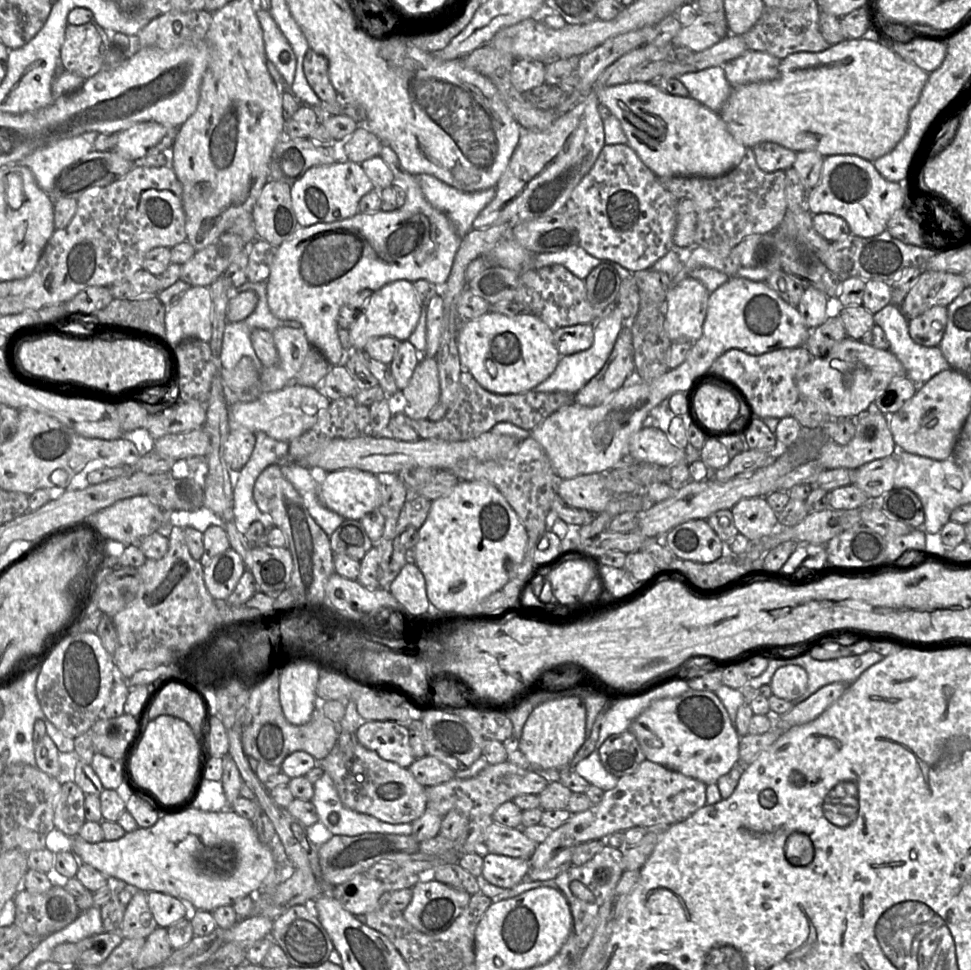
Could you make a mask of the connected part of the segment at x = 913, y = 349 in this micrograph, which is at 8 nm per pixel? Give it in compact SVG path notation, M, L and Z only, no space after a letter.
M892 303L873 315L889 342L891 351L901 362L906 376L916 385L922 385L950 365L940 347L925 347L915 343L909 335L908 319L900 307Z

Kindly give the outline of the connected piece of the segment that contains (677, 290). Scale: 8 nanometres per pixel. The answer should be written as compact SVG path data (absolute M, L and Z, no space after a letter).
M690 276L669 289L664 328L672 342L695 342L702 336L710 293L699 280Z

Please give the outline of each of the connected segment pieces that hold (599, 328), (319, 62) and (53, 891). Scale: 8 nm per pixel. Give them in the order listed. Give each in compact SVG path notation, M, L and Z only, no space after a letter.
M616 303L614 307L595 322L592 346L576 354L561 356L555 371L533 390L536 392L566 392L576 394L604 367L624 326L625 320Z
M309 48L303 60L306 80L323 103L335 103L337 92L328 76L328 60Z
M56 885L45 893L18 891L13 897L15 923L26 934L47 937L74 922L80 914L75 897Z

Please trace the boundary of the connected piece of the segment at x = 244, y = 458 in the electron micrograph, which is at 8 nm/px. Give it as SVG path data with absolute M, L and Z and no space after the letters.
M233 428L224 443L224 460L227 467L239 472L249 460L255 446L255 435L244 428Z

